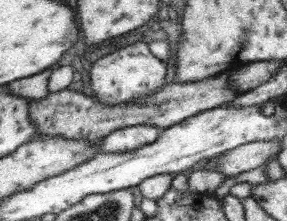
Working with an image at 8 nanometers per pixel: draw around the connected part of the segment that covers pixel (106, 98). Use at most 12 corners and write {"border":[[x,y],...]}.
{"border":[[143,39],[92,63],[93,94],[112,105],[152,95],[168,67]]}

